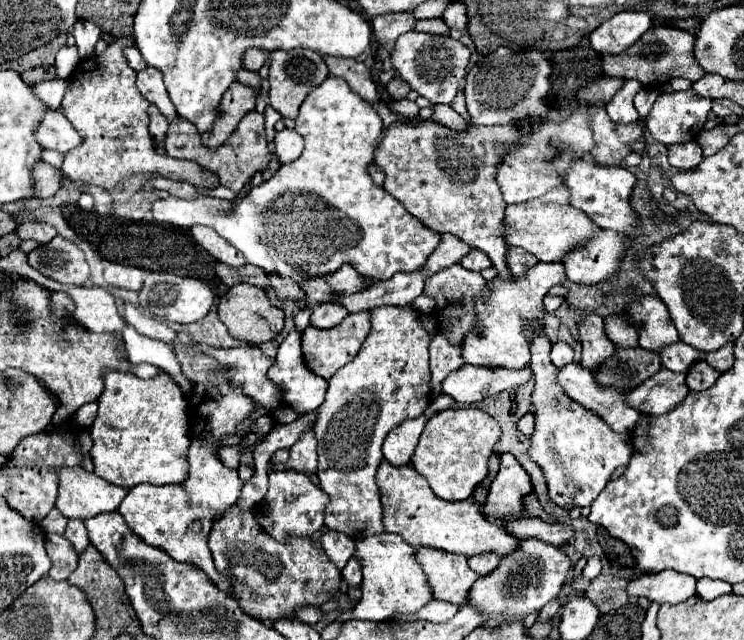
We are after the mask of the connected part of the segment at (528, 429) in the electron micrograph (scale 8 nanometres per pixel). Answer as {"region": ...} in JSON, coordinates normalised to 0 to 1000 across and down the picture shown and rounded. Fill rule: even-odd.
{"region":[[[706,645],[698,655],[698,673],[706,680],[716,680],[716,673],[719,673],[719,648],[716,645]]]}

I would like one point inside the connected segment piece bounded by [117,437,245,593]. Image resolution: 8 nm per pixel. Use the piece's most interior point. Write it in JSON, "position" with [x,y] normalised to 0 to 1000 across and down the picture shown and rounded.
{"position":[237,809]}

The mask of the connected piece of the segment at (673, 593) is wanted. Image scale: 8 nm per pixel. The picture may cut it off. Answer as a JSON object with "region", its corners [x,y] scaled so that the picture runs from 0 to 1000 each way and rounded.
{"region":[[[913,892],[872,895],[843,911],[843,930],[870,933],[880,942],[915,942],[934,930],[934,902]]]}

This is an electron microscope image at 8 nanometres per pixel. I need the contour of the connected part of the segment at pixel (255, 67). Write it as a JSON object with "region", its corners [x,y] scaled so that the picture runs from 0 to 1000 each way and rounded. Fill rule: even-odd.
{"region":[[[335,77],[332,83],[329,83],[329,95],[327,95],[327,105],[329,108],[335,108],[335,111],[348,111],[351,105],[353,105],[353,98],[356,98],[356,83],[353,80],[348,80],[348,77]]]}

